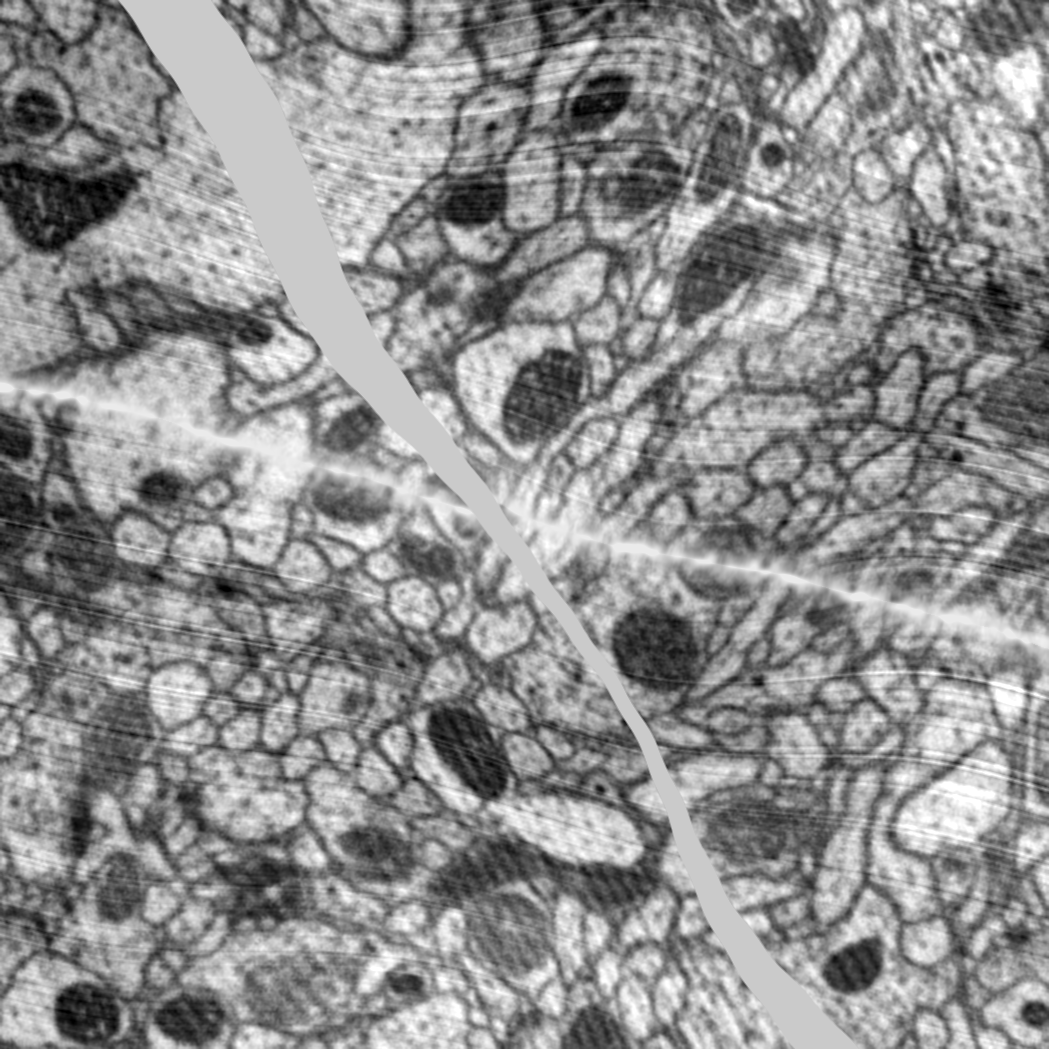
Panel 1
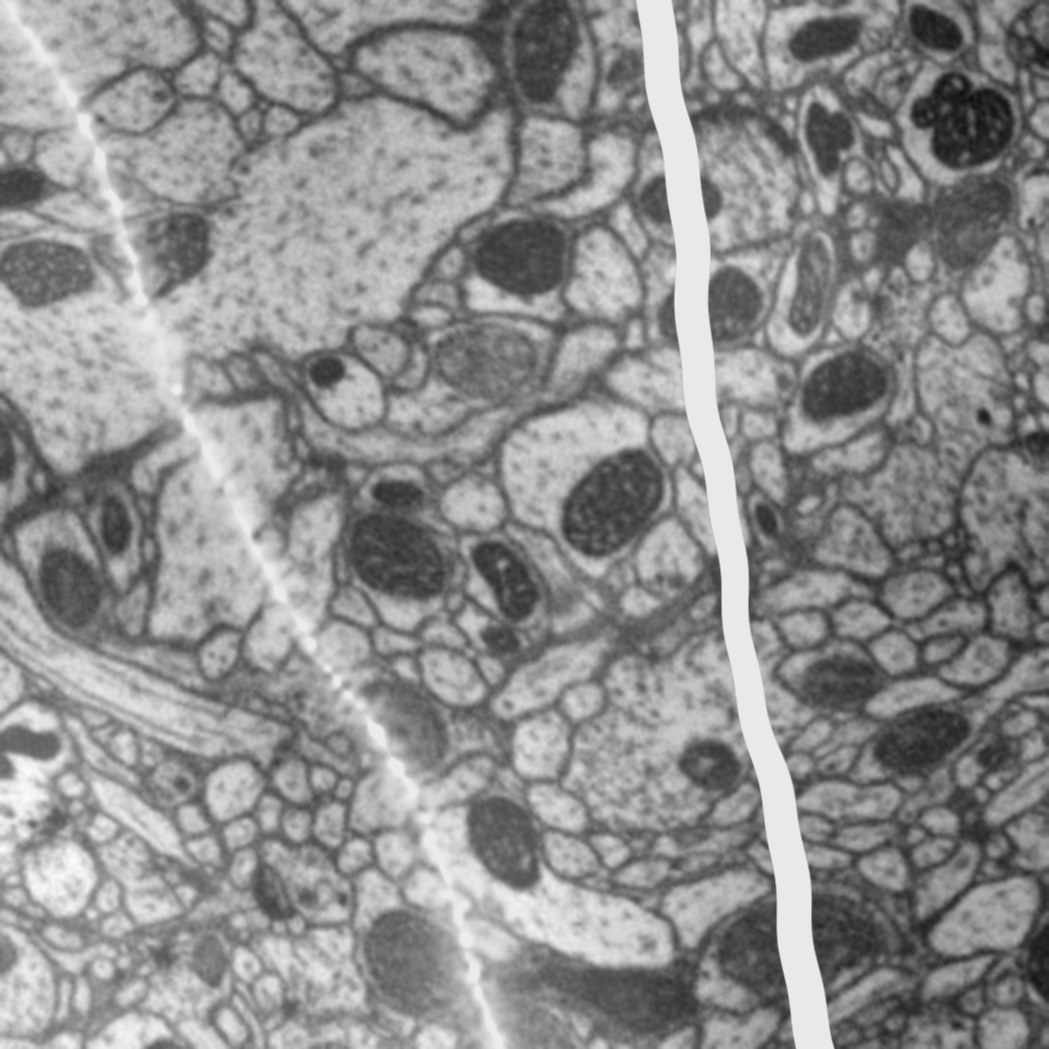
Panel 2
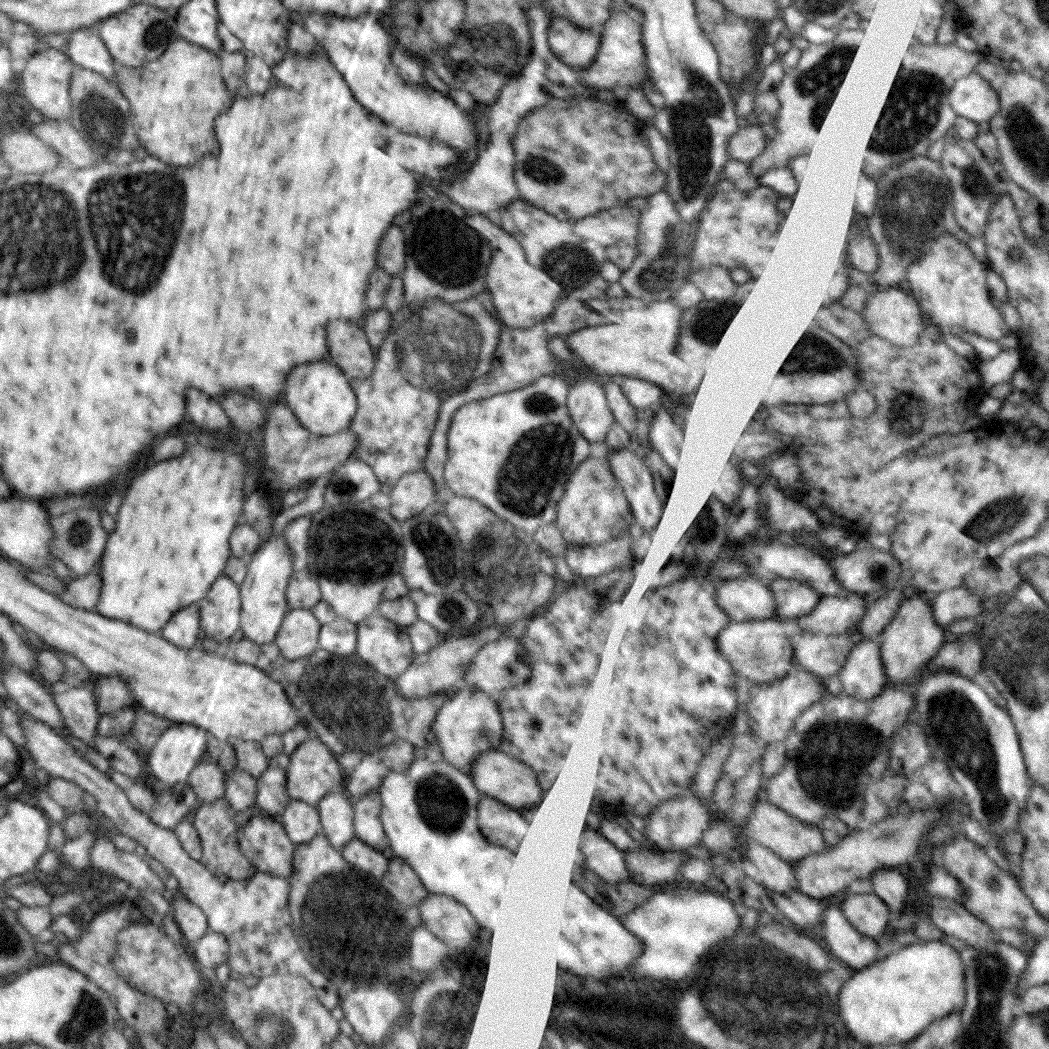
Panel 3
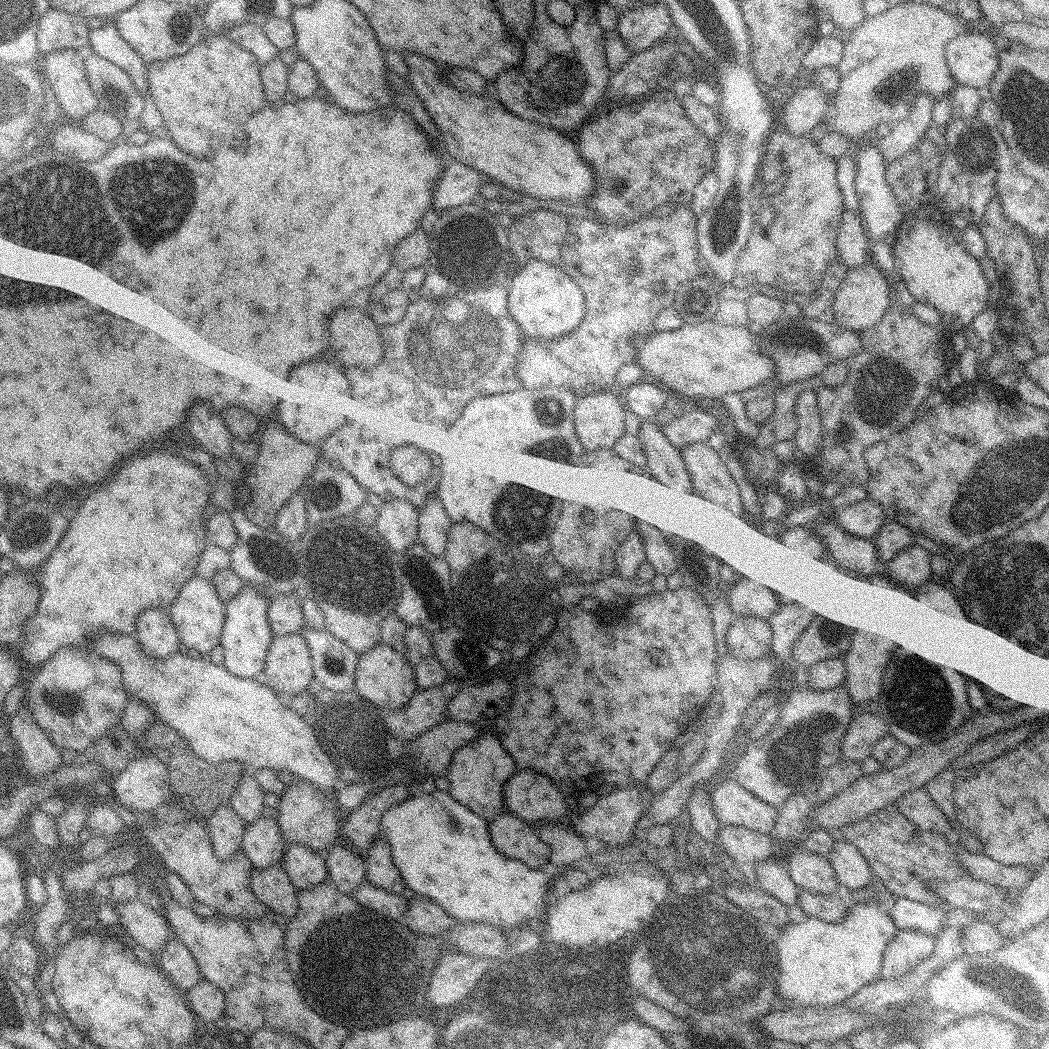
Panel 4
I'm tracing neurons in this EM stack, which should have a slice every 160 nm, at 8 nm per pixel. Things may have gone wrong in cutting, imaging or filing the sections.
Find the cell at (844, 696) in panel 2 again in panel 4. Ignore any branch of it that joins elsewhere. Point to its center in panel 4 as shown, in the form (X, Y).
(749, 639)

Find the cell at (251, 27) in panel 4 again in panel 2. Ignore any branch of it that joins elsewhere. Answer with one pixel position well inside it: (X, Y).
(198, 78)

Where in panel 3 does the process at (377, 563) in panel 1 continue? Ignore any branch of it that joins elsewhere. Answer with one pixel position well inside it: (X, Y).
(403, 611)

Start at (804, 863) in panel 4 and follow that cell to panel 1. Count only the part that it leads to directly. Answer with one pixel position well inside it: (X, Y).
(863, 728)

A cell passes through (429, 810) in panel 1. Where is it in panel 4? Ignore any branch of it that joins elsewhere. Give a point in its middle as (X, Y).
(426, 918)

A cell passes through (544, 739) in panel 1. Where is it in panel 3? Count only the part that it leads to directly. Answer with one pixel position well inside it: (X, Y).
(605, 861)

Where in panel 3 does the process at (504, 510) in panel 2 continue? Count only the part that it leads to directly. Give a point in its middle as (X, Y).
(413, 495)

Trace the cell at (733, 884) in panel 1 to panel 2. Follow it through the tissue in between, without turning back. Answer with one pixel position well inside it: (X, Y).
(726, 1039)

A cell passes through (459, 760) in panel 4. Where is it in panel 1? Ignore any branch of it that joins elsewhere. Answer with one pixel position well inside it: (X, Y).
(497, 631)

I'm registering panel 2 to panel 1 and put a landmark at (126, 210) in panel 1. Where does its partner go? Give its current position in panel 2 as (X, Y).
(208, 257)

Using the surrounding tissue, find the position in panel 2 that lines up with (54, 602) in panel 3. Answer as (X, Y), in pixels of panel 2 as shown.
(82, 651)

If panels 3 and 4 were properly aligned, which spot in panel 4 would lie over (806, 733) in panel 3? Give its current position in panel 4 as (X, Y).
(783, 714)

